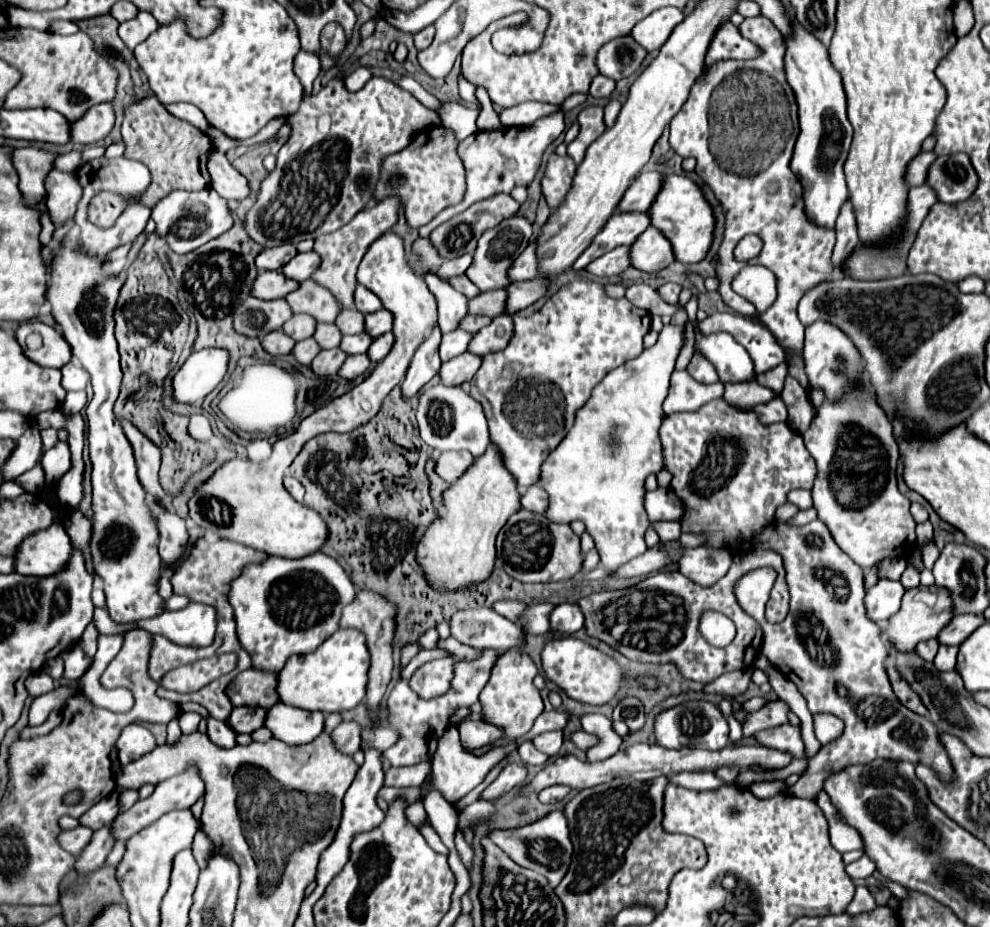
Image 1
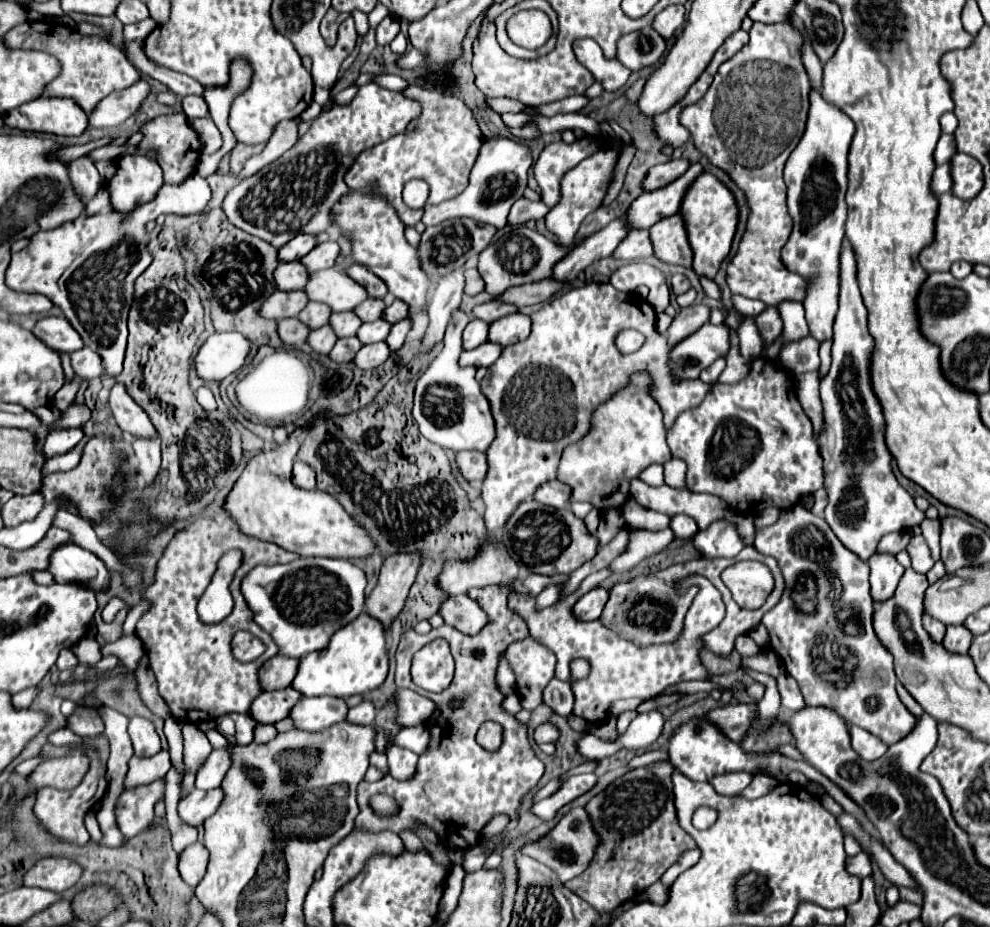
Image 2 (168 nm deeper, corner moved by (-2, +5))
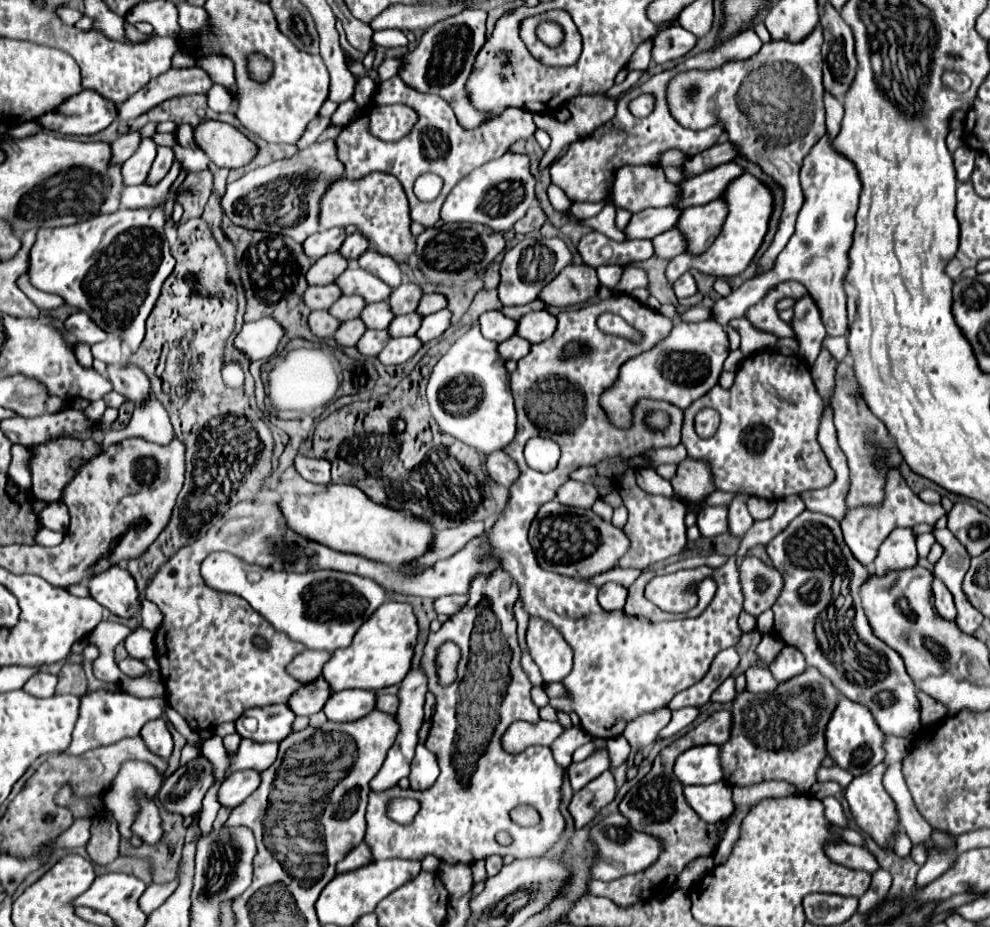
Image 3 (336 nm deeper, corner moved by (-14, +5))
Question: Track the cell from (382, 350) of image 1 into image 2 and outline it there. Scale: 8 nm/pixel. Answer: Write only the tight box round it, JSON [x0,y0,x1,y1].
[385,320,411,350]

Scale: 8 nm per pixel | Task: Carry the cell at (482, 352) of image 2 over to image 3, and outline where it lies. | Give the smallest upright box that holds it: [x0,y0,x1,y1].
[497,334,531,360]

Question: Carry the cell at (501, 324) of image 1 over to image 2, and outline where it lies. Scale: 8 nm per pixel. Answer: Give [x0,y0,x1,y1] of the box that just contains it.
[489,312,531,346]

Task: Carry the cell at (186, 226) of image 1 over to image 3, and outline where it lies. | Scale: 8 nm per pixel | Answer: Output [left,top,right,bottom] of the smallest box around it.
[31,208,175,352]

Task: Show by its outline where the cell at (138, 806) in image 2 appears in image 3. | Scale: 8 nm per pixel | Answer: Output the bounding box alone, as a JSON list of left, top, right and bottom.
[159,756,215,816]

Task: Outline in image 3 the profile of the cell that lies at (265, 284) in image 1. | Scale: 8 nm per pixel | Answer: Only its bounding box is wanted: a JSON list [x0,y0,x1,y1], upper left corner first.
[307,252,349,284]

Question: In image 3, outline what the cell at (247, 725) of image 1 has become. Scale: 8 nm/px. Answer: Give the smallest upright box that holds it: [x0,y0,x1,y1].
[289,678,331,716]

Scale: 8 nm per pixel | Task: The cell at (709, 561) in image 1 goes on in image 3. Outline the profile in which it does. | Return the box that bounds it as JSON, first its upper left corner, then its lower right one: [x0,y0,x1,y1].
[729,492,753,536]

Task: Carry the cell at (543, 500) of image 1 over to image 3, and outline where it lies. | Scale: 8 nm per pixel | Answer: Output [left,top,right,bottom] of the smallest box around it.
[557,480,599,508]

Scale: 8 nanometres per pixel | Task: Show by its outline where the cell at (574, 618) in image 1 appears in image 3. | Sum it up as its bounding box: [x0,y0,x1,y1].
[599,582,627,610]

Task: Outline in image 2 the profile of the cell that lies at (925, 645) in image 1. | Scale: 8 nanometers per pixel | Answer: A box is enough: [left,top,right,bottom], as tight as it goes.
[923,616,945,644]

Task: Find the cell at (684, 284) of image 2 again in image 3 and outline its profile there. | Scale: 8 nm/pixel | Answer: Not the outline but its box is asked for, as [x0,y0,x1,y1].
[673,272,697,298]

